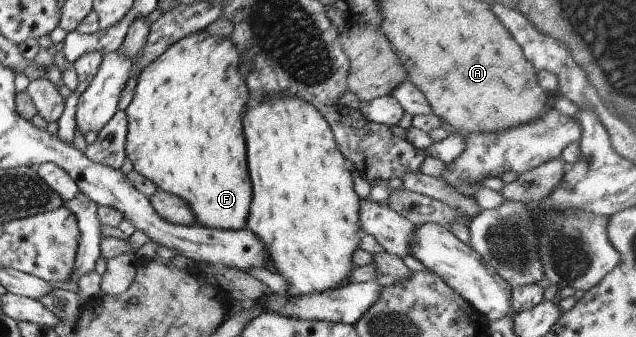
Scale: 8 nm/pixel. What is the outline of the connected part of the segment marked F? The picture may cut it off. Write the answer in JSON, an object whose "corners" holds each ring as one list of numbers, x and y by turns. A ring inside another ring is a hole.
{"corners":[[204,31,184,36,140,70,136,86,134,86,132,101,124,111,127,119,125,157,132,163,132,169,144,178,152,181,157,189,182,198,189,205,190,211,197,221,196,224,202,227,231,230,244,228,251,202,251,183,247,172,246,150,244,150,245,139,242,127,242,114,246,112,248,90,244,86,245,80,242,80,238,73,240,66,238,60,240,60,238,52,228,36,213,36]]}

